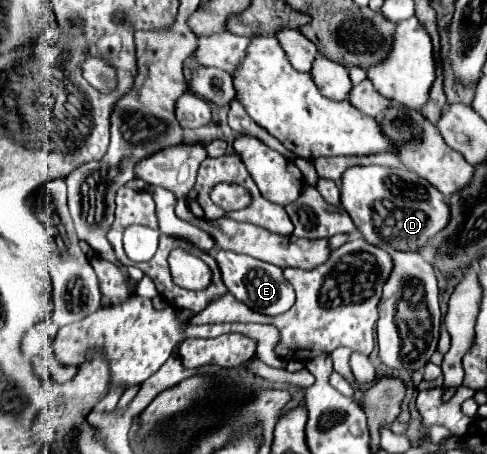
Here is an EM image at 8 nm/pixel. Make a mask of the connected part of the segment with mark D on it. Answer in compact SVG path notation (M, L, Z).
M353 166L341 178L341 206L361 236L379 248L417 252L449 224L449 198L407 168Z

